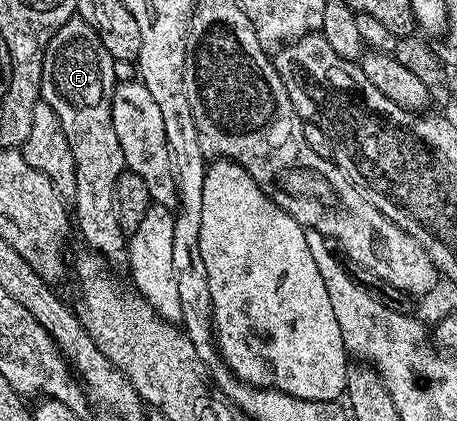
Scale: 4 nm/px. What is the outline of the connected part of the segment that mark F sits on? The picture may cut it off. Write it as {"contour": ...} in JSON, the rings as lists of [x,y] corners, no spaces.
{"contour":[[[73,17],[61,28],[55,30],[49,40],[47,51],[43,57],[43,71],[41,72],[41,98],[57,112],[57,120],[61,120],[61,128],[69,140],[69,148],[73,152],[75,171],[77,172],[77,188],[73,199],[73,222],[77,227],[77,234],[87,241],[86,245],[102,258],[106,258],[112,267],[127,266],[128,235],[121,232],[121,224],[117,224],[115,211],[115,189],[117,176],[124,170],[121,143],[113,128],[113,116],[110,115],[111,97],[117,83],[114,74],[115,59],[101,44],[99,33],[94,30],[84,18]]]}

